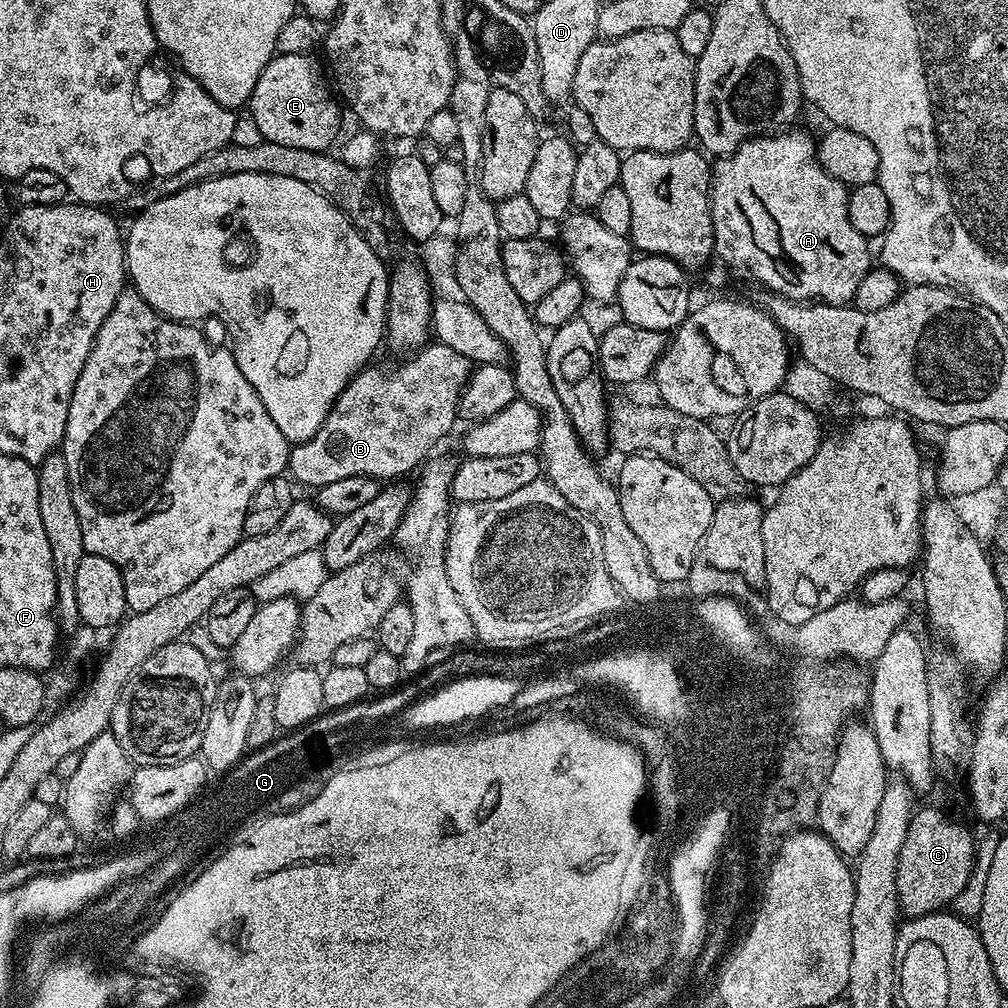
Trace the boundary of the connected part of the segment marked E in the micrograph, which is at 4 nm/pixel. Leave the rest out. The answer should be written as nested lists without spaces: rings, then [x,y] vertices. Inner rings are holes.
[[[277,54],[266,66],[266,70],[262,70],[262,78],[258,78],[258,86],[254,86],[254,94],[248,100],[246,108],[254,122],[258,124],[263,139],[278,142],[278,146],[298,146],[298,150],[315,152],[323,152],[333,147],[331,144],[335,142],[336,135],[340,132],[342,104],[326,79],[325,69],[323,67],[320,69],[312,59],[311,55]]]

